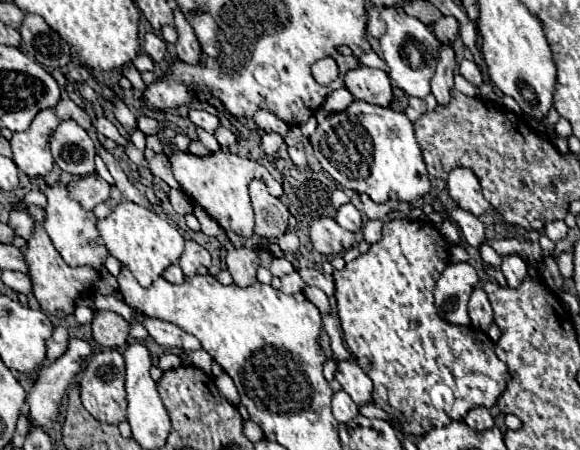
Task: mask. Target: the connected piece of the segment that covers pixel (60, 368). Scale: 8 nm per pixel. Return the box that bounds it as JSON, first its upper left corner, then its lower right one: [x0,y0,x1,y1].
[27,337,91,429]

